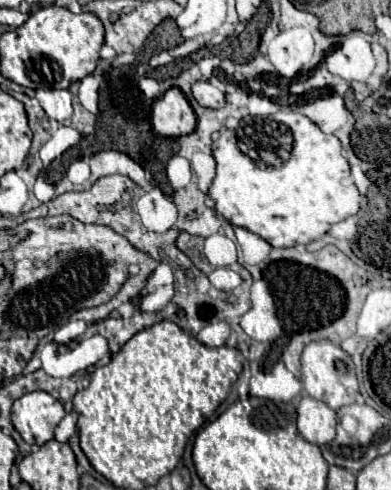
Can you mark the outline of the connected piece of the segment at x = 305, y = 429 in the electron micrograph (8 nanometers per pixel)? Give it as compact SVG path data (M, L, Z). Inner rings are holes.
M304 396L298 404L298 432L312 444L328 444L336 436L336 412L324 402Z

